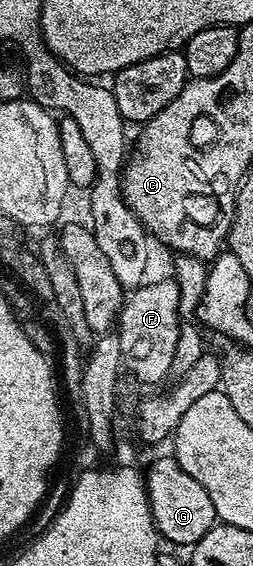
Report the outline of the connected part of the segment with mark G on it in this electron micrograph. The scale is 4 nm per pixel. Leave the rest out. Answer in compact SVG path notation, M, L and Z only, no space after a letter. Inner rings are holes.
M173 455L156 458L151 463L150 470L145 471L144 482L150 514L163 542L171 541L174 545L193 547L197 541L204 539L204 535L208 535L208 531L214 528L219 520L211 496L196 479L192 479L187 471L180 467Z

